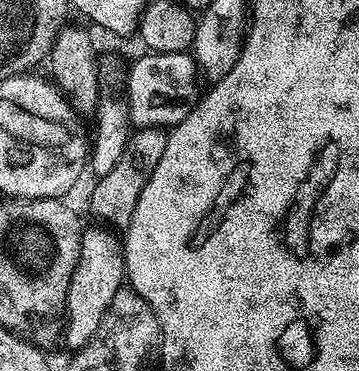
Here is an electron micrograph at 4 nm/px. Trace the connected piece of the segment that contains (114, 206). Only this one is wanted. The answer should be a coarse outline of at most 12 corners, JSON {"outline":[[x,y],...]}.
{"outline":[[168,131],[132,133],[121,160],[94,179],[91,210],[108,227],[125,228]]}

